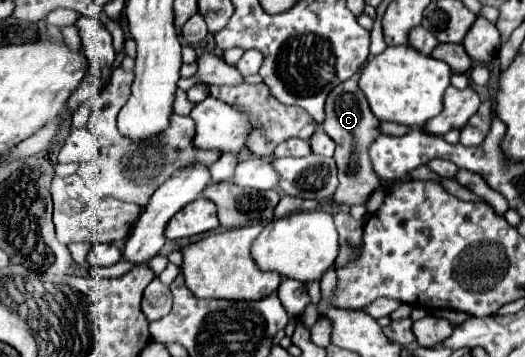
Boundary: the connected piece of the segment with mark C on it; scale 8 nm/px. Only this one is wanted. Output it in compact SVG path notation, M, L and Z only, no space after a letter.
M367 61L359 67L359 71L339 83L327 97L325 101L325 121L323 121L323 129L325 133L337 143L337 149L335 149L335 163L337 163L337 169L339 169L339 187L333 195L333 201L335 203L341 203L341 205L367 205L371 193L381 187L381 179L373 173L373 165L371 165L371 159L369 159L369 147L371 143L381 135L379 131L379 119L371 113L369 109L369 103L365 99L365 93L359 89L359 75L363 71L363 67L367 65Z

